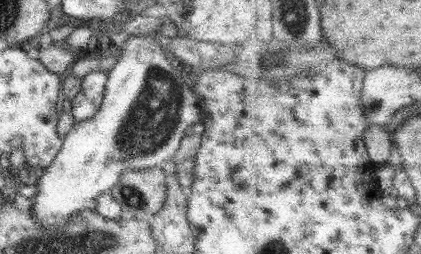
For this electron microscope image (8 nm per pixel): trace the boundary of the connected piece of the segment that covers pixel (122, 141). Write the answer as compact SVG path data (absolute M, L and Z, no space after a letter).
M135 35L122 40L121 50L117 56L116 63L112 65L112 68L108 71L106 77L106 88L104 88L104 96L102 99L102 104L100 108L94 114L92 119L88 119L82 122L74 122L71 125L71 129L64 136L63 143L61 145L60 151L54 156L54 159L50 162L50 165L42 168L41 176L37 179L36 187L37 193L34 198L32 198L32 205L30 213L35 215L35 218L39 221L39 224L43 228L57 228L61 226L65 219L72 215L72 213L80 213L80 211L94 210L96 205L96 197L102 195L102 193L109 192L110 188L115 185L118 181L119 175L125 169L146 169L154 166L161 166L167 159L170 160L178 149L182 137L184 137L184 131L187 127L191 127L193 124L202 123L202 110L199 107L199 101L195 98L195 95L190 87L189 81L182 81L182 79L187 79L182 77L178 71L179 67L176 63L170 63L168 57L164 56L160 44L156 38L150 37L149 35Z

